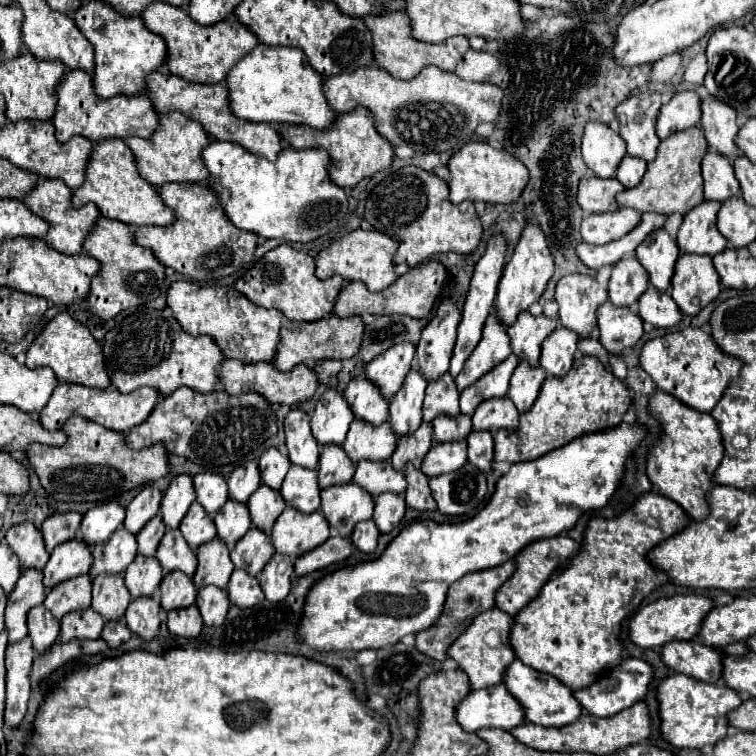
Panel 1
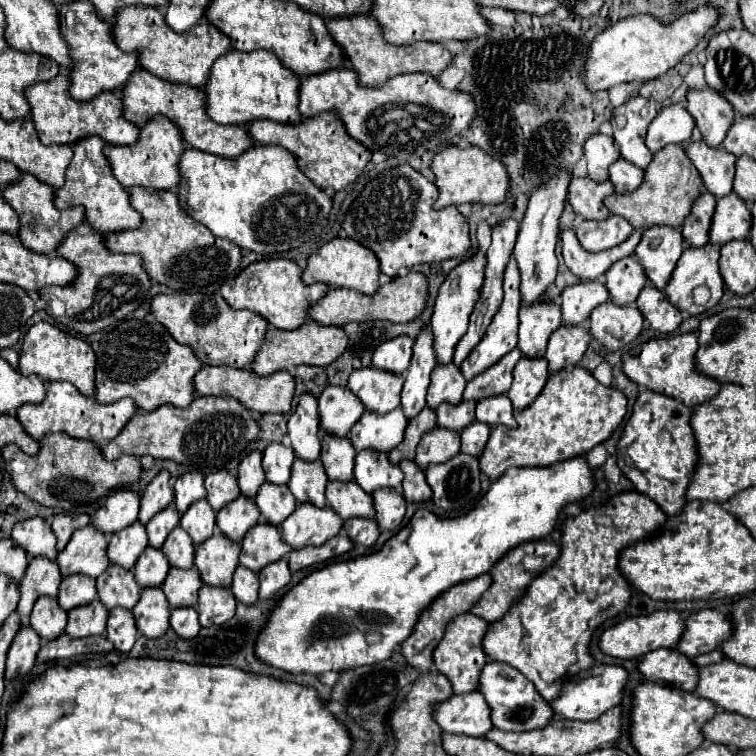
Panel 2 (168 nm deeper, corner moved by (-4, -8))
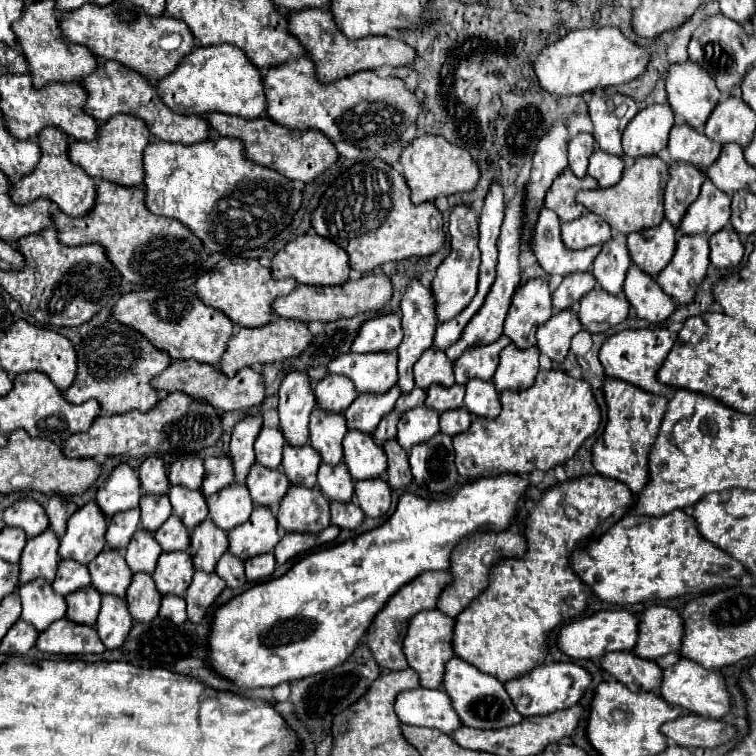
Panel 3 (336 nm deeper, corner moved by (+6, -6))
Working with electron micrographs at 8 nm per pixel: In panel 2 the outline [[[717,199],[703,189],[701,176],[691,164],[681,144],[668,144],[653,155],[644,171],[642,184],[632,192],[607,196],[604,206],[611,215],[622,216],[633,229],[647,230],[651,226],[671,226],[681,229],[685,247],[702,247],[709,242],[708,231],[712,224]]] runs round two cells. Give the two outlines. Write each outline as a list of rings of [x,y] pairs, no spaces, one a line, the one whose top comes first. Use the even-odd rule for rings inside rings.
[[[668,144],[653,155],[652,162],[645,168],[642,184],[636,190],[607,196],[604,206],[611,215],[622,216],[628,220],[634,230],[643,231],[660,225],[681,229],[682,223],[690,215],[694,200],[703,190],[701,176],[686,156],[683,145]]]
[[[703,190],[692,204],[691,212],[682,223],[681,234],[685,247],[702,247],[709,242],[708,231],[712,224],[717,199]]]

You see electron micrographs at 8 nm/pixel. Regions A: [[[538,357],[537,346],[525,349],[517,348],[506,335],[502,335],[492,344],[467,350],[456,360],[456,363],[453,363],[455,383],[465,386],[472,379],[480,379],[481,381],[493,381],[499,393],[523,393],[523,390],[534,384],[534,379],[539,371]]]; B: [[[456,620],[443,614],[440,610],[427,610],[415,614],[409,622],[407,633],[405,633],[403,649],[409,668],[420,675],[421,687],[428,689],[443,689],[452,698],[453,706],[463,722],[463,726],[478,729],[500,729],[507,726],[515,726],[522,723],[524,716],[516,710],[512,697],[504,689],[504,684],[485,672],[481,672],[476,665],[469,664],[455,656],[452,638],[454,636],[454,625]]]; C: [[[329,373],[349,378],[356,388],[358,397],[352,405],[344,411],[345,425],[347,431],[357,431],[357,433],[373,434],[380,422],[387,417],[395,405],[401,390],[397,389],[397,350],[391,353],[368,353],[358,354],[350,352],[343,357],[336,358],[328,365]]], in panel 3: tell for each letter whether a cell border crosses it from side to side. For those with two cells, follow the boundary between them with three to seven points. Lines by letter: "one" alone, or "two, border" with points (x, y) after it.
A: two, border (510, 342), (499, 353), (499, 360), (493, 374), (493, 380)
B: two, border (455, 657), (446, 664), (446, 669), (443, 673), (443, 688)
C: two, border (396, 385), (393, 385), (380, 396), (358, 393)

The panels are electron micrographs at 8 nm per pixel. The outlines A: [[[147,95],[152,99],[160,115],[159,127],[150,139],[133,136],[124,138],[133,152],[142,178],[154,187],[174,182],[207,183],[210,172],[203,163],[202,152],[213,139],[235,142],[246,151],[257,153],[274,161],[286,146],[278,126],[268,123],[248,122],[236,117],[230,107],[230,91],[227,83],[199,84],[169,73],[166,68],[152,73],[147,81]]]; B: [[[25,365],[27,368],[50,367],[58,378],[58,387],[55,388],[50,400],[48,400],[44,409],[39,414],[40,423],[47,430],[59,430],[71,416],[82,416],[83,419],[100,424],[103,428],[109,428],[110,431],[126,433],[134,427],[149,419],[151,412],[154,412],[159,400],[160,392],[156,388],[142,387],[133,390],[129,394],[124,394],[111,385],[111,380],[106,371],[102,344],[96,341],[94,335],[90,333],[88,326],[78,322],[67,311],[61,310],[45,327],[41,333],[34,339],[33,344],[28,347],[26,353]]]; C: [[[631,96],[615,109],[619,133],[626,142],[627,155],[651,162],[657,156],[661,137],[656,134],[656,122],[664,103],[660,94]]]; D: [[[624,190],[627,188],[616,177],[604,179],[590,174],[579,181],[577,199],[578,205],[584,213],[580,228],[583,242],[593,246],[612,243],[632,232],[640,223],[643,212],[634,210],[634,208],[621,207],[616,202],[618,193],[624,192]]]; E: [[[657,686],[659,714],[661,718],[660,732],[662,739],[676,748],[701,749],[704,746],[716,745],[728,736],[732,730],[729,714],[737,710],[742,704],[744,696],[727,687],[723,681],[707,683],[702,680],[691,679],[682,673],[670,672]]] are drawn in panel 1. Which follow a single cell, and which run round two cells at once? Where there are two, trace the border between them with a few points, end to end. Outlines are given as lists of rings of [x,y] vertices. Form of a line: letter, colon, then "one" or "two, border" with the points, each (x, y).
A: two, border (160, 115), (170, 110), (181, 111), (191, 119), (195, 119), (212, 139)
B: two, border (59, 382), (80, 383), (98, 388), (111, 386)
C: one
D: two, border (621, 207), (614, 211), (584, 214)
E: one

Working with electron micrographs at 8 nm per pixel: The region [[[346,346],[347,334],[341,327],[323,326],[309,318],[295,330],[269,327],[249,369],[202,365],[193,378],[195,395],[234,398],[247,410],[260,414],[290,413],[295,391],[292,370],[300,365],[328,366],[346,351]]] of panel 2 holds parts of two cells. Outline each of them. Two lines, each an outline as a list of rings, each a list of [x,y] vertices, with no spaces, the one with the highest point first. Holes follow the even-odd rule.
[[[307,319],[306,323],[295,330],[278,330],[269,327],[262,340],[262,347],[254,357],[249,369],[260,376],[268,376],[278,370],[292,372],[300,365],[325,367],[340,357],[347,346],[347,334],[338,326],[323,326],[318,322]]]
[[[202,365],[193,378],[195,395],[225,396],[234,398],[251,412],[290,413],[295,382],[292,372],[278,370],[268,376],[255,374],[251,369],[230,368],[230,366]]]

